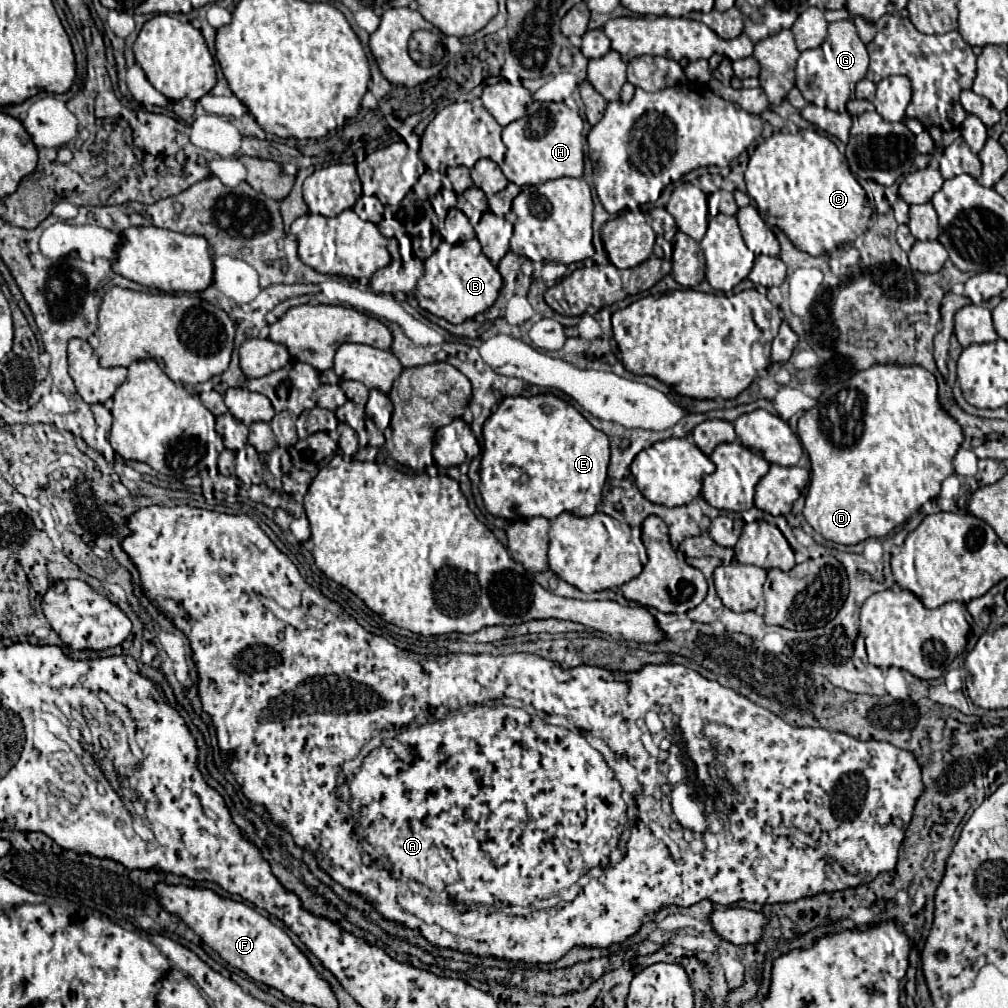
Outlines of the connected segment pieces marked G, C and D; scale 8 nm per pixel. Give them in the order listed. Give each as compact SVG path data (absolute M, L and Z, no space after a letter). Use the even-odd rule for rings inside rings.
M852 19L830 23L828 37L818 49L808 49L800 53L798 67L796 67L796 87L800 89L802 97L810 103L828 108L832 111L846 111L846 104L854 83L866 77L868 71L868 51L866 45L856 35L856 27Z
M802 129L798 133L778 131L764 139L748 161L744 180L747 194L756 201L760 215L776 217L776 225L790 237L790 241L810 255L824 255L842 243L856 241L868 229L872 207L866 191L850 173L846 157L838 151L838 147L814 129Z
M890 363L874 365L874 367L868 367L868 369L856 371L848 381L842 381L842 383L836 383L836 385L828 387L818 397L818 403L800 417L800 421L798 421L798 437L800 437L802 445L804 445L804 449L808 451L810 463L812 463L810 485L808 485L808 491L806 491L804 517L812 525L812 529L816 533L820 533L824 539L834 541L834 543L842 543L842 545L856 545L856 543L860 543L864 539L870 539L870 537L888 537L898 527L902 527L910 519L910 515L916 513L924 503L936 499L940 495L942 479L954 475L952 459L954 459L956 451L960 449L960 445L964 441L962 427L940 405L936 377L930 371L926 371L924 367L918 367L918 365L890 365Z

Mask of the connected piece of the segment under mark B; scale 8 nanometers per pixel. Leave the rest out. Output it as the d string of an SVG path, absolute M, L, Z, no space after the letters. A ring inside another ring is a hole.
M478 239L454 245L442 241L442 245L430 259L424 261L424 265L426 273L416 285L418 305L456 325L472 319L478 313L484 313L496 301L502 287L502 277L496 265L482 253Z

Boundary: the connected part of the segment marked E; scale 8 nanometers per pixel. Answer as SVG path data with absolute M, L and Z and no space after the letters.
M556 395L504 397L504 401L498 405L498 411L494 411L484 423L480 493L486 509L494 517L502 517L508 521L528 517L556 519L564 511L578 517L590 517L596 513L602 499L608 459L608 437L592 427L586 417L564 399L558 399Z

